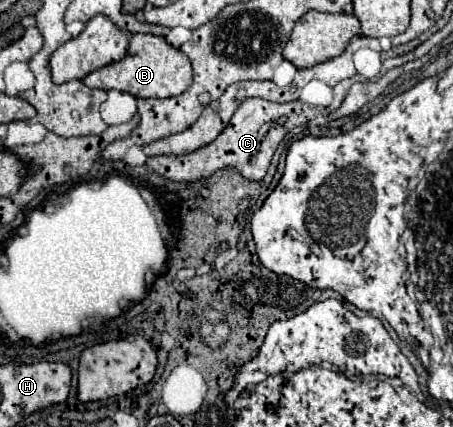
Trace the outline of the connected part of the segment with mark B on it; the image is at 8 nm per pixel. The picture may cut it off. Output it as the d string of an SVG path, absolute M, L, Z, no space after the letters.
M135 34L133 40L129 42L129 50L123 60L103 66L83 78L83 84L87 84L89 88L121 90L137 98L179 96L191 86L191 82L193 82L193 68L187 54L167 44L163 36L153 36L153 34Z

